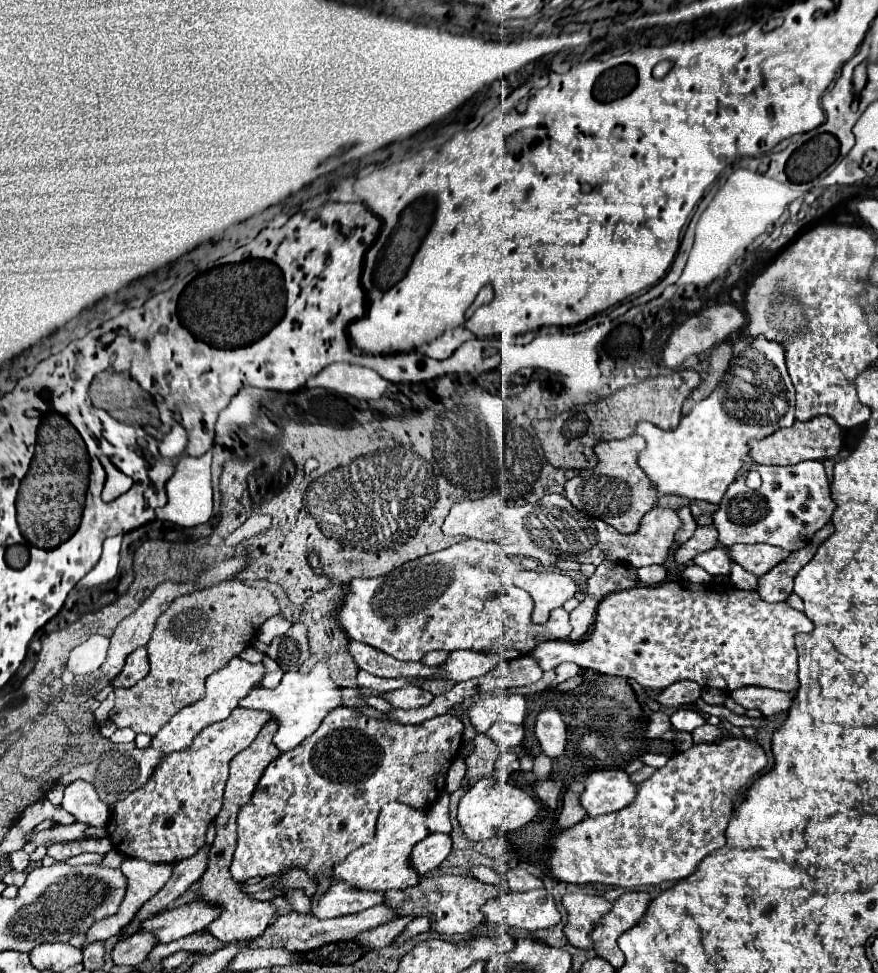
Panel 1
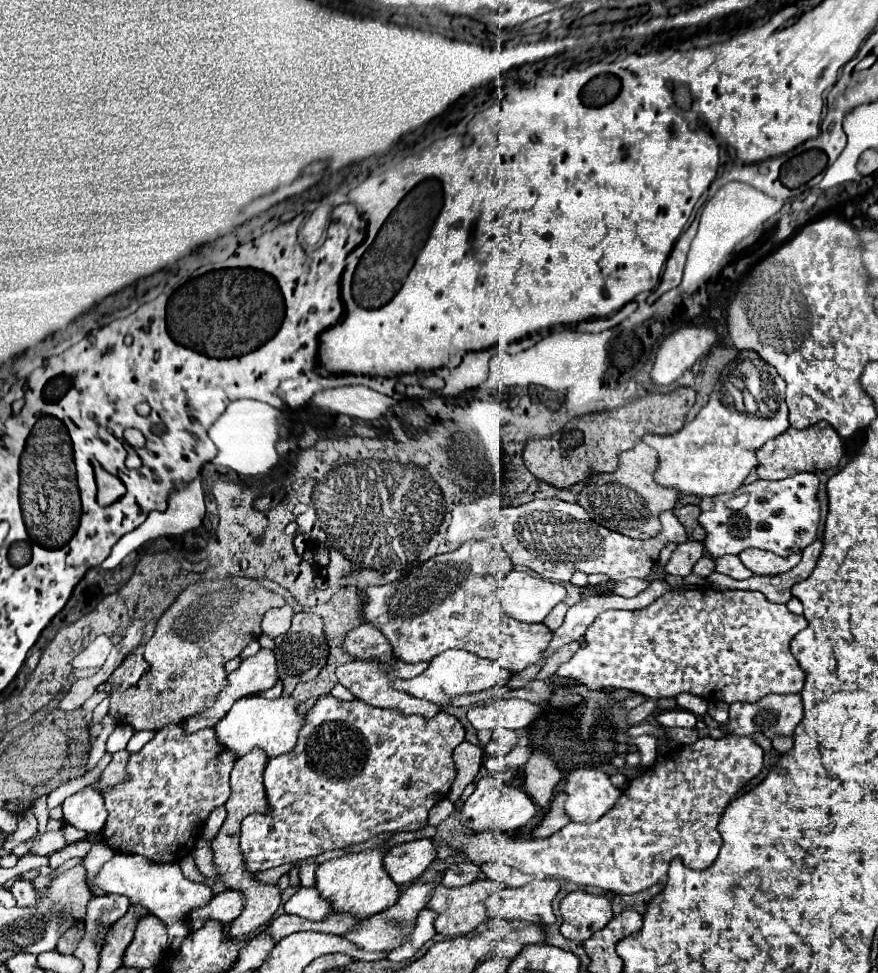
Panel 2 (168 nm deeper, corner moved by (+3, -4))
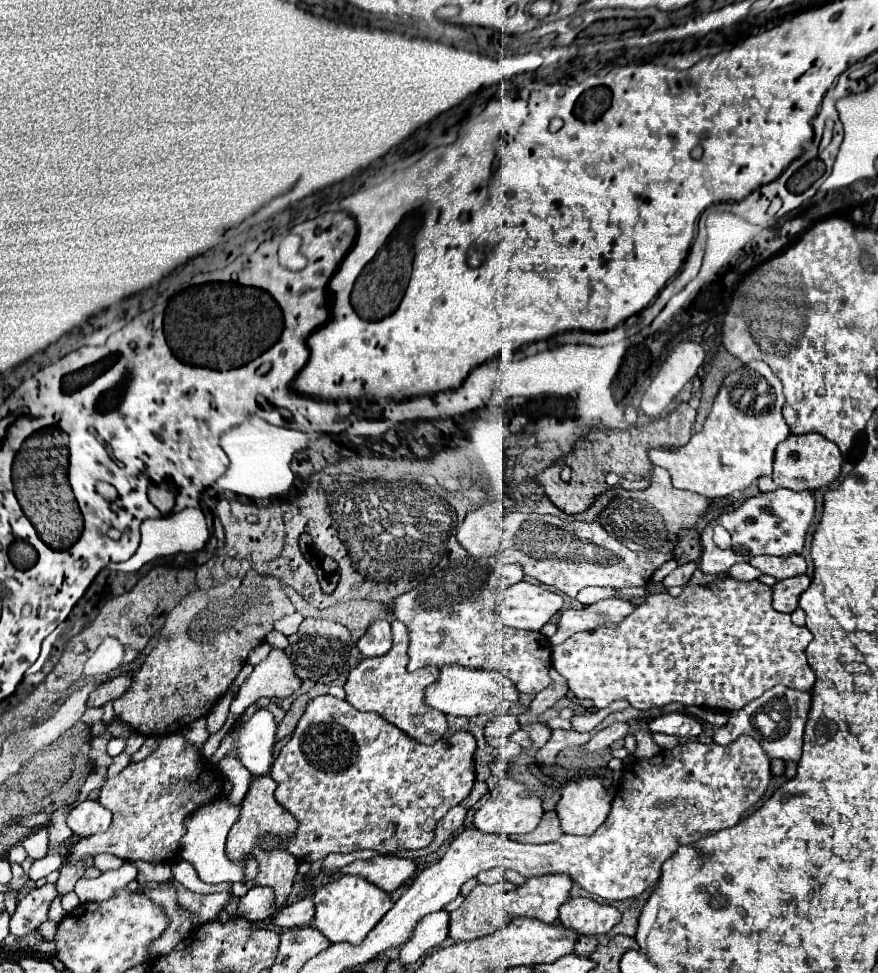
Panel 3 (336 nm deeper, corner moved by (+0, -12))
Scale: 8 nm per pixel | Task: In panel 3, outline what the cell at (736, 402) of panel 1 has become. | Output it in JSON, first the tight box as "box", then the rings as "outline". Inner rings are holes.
{"box":[649,367,791,499],"outline":[[[741,367],[725,377],[703,431],[677,451],[651,449],[649,461],[665,467],[677,489],[709,499],[743,491],[755,479],[771,475],[775,449],[791,433],[781,415],[783,403],[783,385],[769,367]]]}

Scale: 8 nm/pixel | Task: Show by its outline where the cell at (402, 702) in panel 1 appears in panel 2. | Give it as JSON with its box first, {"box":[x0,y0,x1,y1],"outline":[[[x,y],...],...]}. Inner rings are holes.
{"box":[336,661,440,717],"outline":[[[350,661],[346,665],[342,665],[340,669],[336,669],[336,677],[338,681],[348,687],[356,699],[372,705],[372,707],[382,707],[382,709],[398,709],[402,711],[404,715],[422,715],[422,717],[432,717],[434,713],[440,711],[440,707],[432,707],[432,703],[424,701],[424,699],[416,699],[416,705],[414,705],[414,699],[392,699],[392,679],[394,677],[414,677],[414,675],[420,675],[424,669],[428,669],[428,661],[424,663],[416,663],[416,665],[408,665],[408,663],[402,663],[402,661],[396,661],[396,667],[392,671],[388,671],[388,667],[384,663],[376,663],[376,661]]]}

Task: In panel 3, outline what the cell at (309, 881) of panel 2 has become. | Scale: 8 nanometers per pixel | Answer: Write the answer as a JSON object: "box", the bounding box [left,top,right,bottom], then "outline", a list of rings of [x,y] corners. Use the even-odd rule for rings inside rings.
{"box":[323,849,377,875],"outline":[[[371,849],[369,851],[353,851],[353,853],[333,853],[333,855],[327,855],[327,859],[323,861],[323,871],[331,875],[331,873],[339,871],[341,867],[353,863],[355,859],[367,859],[373,855],[377,855],[377,853]]]}

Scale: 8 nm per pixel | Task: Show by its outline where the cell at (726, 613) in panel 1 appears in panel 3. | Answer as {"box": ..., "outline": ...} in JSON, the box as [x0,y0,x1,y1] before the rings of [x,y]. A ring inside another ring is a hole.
{"box":[551,577,815,711],"outline":[[[719,577],[707,585],[689,585],[679,597],[649,595],[619,627],[599,627],[595,633],[577,633],[565,643],[553,647],[551,663],[567,679],[569,689],[579,699],[591,699],[595,707],[607,707],[611,701],[627,699],[633,709],[647,711],[667,703],[715,707],[735,711],[761,697],[773,685],[785,685],[799,691],[811,691],[815,673],[807,663],[805,649],[813,635],[807,627],[797,627],[789,615],[771,607],[773,589],[761,581],[741,581]]]}

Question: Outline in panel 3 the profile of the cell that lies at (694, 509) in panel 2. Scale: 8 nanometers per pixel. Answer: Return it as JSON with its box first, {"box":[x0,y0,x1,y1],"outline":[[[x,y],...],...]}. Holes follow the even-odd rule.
{"box":[673,529,701,565],"outline":[[[695,529],[691,531],[683,531],[681,539],[677,543],[677,547],[673,549],[675,561],[679,565],[689,563],[689,561],[697,561],[701,557],[701,543],[699,543],[699,533]]]}

